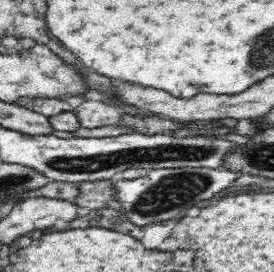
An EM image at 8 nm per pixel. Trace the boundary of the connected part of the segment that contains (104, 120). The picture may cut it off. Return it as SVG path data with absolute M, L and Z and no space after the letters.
M85 100L73 109L80 128L100 128L100 126L116 125L122 116L122 110L101 100Z

